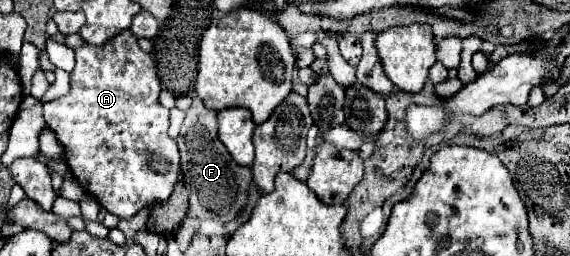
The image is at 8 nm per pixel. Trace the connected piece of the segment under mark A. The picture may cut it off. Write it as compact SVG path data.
M121 30L103 46L85 44L75 48L75 68L71 72L71 92L59 100L43 104L45 122L53 128L63 144L63 158L71 168L79 186L93 194L111 214L131 218L143 206L151 206L171 196L179 176L179 148L169 138L169 110L159 104L161 84L157 78L155 60L143 52L131 30Z

